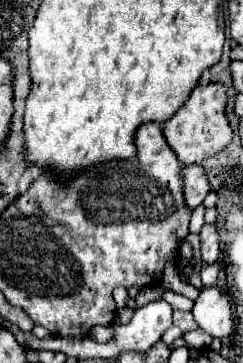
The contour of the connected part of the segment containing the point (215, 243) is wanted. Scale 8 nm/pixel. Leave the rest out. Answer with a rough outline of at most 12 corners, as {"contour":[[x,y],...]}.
{"contour":[[216,224],[200,230],[200,252],[204,262],[220,256],[220,238]]}

